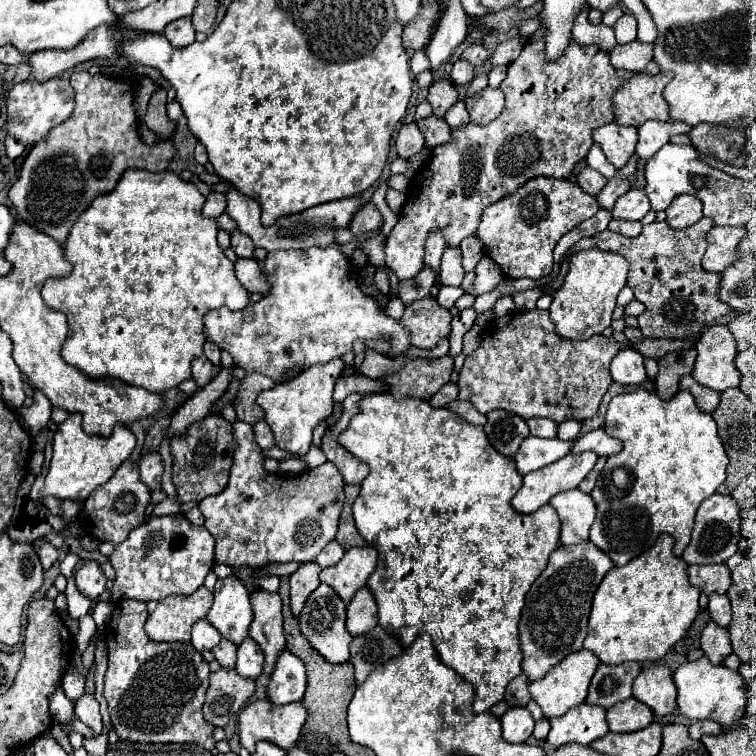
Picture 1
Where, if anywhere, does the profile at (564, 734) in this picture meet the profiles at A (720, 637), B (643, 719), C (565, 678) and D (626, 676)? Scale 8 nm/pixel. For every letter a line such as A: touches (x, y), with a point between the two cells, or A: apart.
A: apart
B: touches (606, 720)
C: touches (568, 710)
D: touches (595, 704)

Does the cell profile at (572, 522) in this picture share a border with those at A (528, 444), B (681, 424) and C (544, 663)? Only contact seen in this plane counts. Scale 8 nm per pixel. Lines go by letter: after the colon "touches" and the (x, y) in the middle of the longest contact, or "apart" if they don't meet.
A: apart
B: touches (595, 505)
C: touches (574, 543)

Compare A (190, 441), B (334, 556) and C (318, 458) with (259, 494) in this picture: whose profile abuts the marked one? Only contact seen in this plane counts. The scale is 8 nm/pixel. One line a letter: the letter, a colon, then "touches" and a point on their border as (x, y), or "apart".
A: touches (230, 468)
B: touches (322, 548)
C: touches (318, 465)

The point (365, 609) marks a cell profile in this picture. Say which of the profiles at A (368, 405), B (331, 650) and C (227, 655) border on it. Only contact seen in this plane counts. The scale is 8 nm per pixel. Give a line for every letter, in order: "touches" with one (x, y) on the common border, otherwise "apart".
A: touches (375, 602)
B: touches (345, 623)
C: apart

